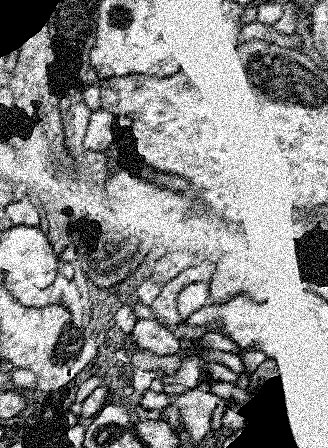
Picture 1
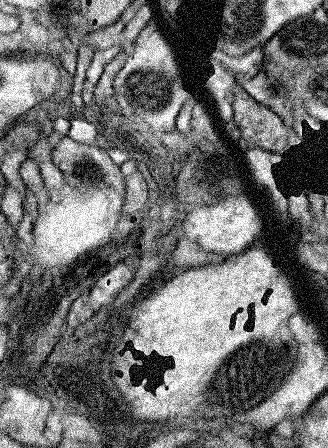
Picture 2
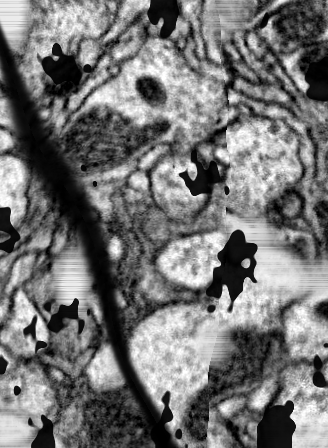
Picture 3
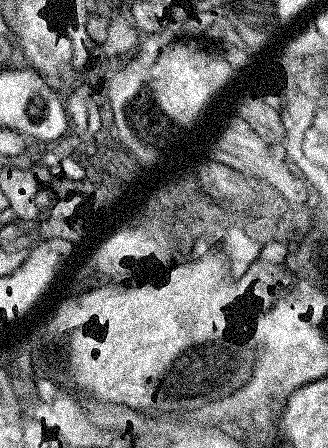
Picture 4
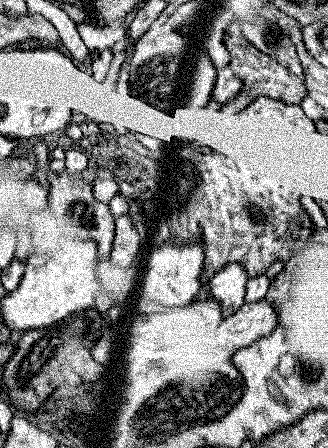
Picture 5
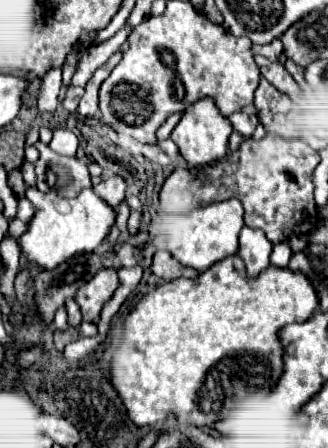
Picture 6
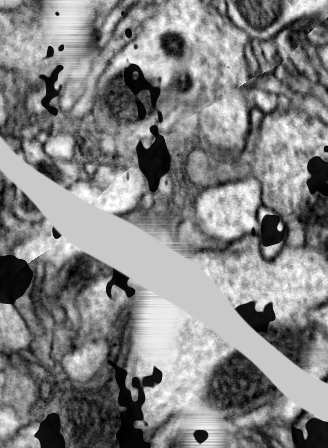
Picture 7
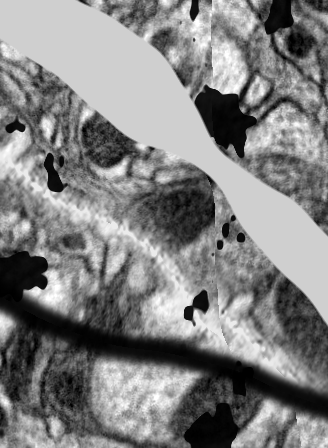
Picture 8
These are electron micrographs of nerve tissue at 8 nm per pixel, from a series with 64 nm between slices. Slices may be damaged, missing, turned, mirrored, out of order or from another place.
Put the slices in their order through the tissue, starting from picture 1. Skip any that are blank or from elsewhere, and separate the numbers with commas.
1, 4, 8, 5, 2, 6, 7, 3

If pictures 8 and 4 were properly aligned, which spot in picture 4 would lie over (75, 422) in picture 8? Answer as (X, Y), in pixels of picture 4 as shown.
(68, 388)

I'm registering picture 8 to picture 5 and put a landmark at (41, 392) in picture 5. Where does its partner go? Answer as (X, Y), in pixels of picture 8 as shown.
(41, 366)

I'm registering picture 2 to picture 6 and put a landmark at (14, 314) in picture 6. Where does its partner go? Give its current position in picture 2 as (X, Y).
(29, 305)

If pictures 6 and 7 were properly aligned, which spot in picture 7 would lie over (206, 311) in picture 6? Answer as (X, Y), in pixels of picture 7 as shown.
(227, 287)

